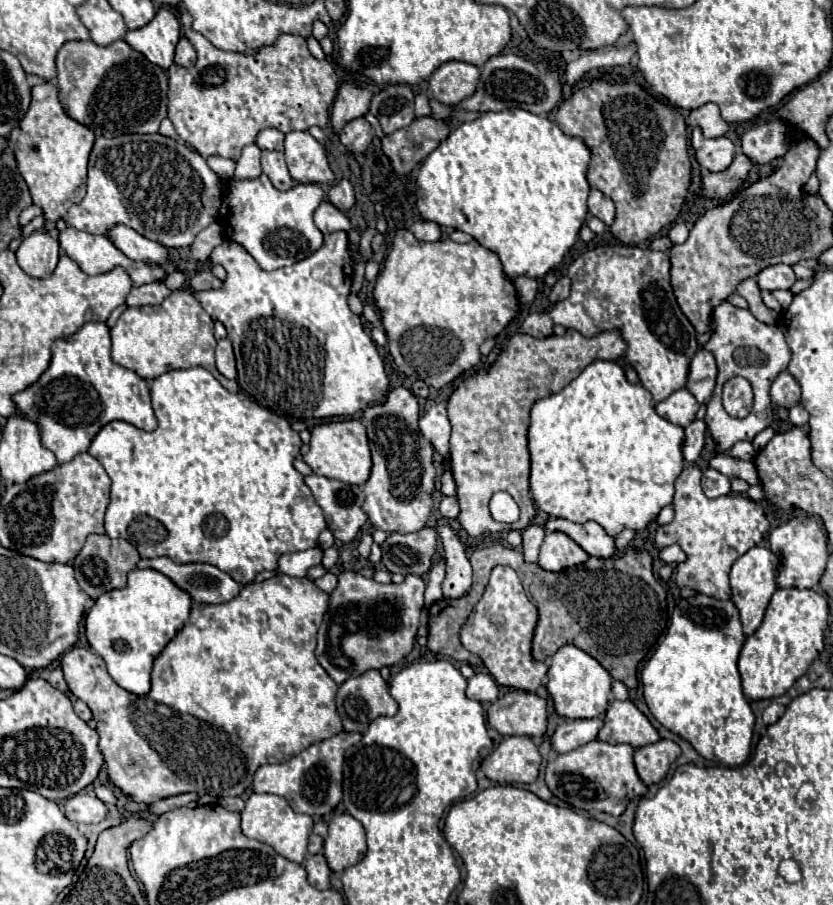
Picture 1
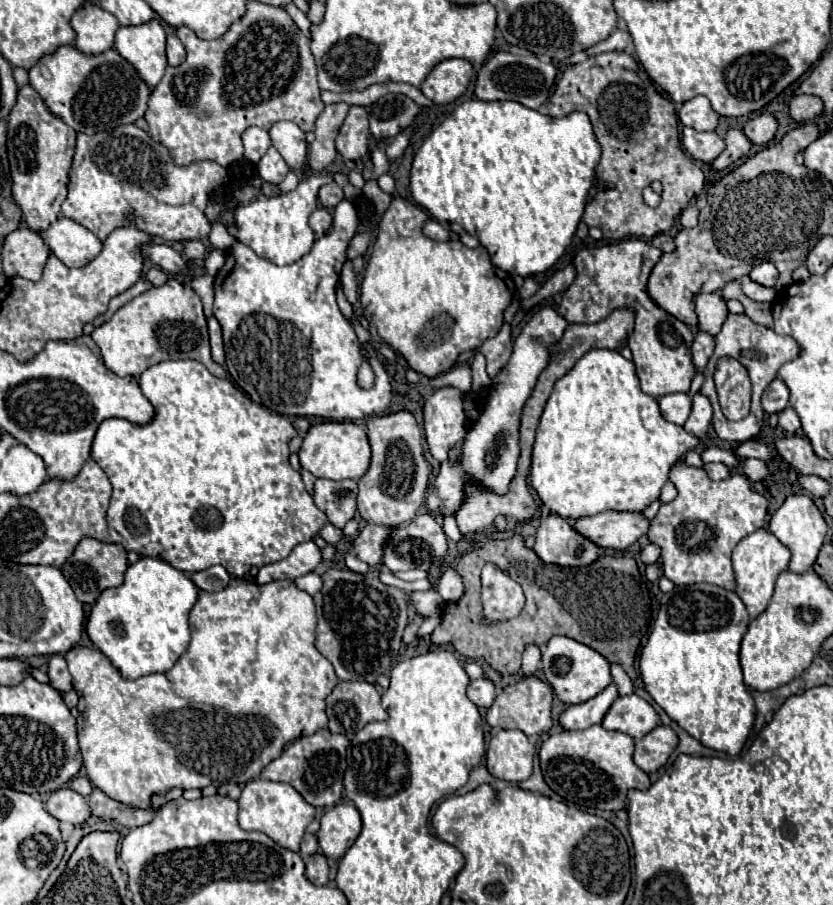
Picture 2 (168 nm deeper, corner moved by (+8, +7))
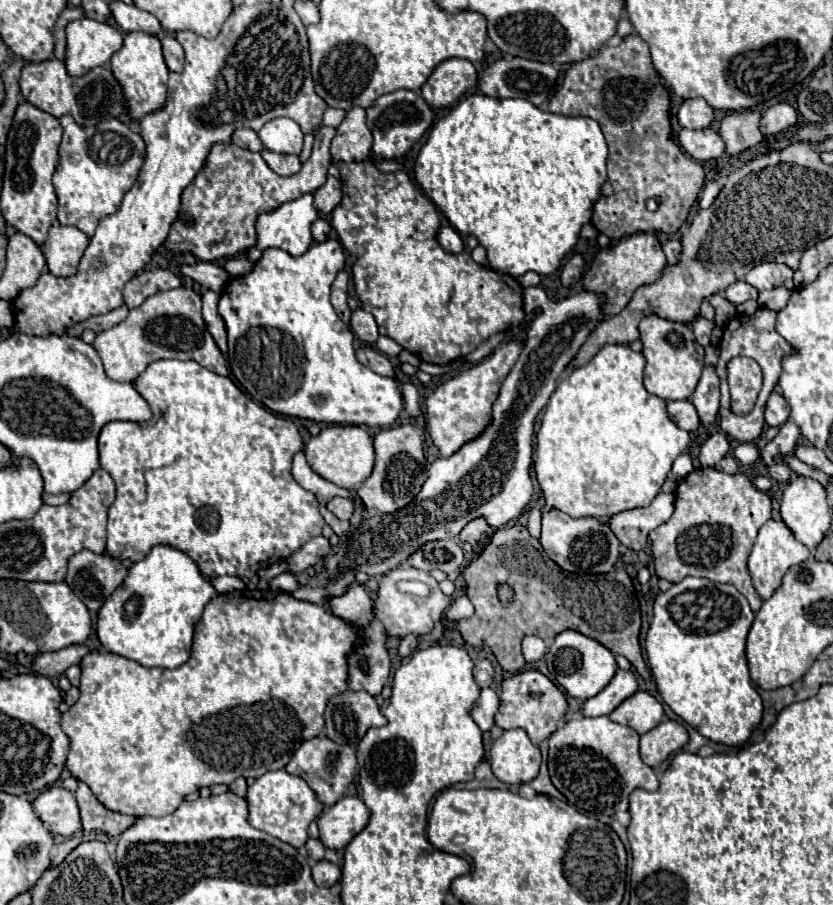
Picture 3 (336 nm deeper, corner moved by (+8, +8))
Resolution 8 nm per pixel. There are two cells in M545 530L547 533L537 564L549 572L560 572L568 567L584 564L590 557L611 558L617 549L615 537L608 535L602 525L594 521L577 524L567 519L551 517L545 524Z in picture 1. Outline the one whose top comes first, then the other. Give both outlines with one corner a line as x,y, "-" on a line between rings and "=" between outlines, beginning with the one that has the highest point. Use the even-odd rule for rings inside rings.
551,517
545,524
545,530
564,532
590,557
611,558
617,549
615,537
608,535
602,525
594,521
577,524
567,519
=
547,531
537,564
549,572
560,572
568,567
584,564
589,558
590,555
564,532

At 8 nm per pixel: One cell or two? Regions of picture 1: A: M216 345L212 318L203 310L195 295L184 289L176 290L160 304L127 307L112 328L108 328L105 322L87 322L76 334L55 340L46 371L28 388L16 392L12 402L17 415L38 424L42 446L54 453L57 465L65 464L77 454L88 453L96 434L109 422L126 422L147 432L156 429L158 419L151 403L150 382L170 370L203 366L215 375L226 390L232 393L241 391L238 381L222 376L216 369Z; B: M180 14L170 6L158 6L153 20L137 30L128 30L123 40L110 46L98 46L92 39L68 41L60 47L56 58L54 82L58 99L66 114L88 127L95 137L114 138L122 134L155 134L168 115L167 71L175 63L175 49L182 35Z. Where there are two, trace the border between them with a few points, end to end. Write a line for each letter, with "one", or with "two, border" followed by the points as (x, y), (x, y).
A: two, border (109, 328), (110, 357), (119, 365), (135, 371), (149, 382)
B: two, border (123, 40), (139, 51), (150, 62), (166, 71)

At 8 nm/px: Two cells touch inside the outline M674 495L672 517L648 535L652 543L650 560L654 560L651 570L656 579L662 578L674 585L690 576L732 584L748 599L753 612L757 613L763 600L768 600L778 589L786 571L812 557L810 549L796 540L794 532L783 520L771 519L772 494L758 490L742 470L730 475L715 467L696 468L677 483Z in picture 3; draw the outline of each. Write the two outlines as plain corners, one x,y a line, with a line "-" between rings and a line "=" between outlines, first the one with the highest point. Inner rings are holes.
700,467
677,483
674,495
675,507
672,517
648,535
652,543
650,560
654,560
654,568
651,564
654,578
662,578
673,585
688,576
732,584
748,599
753,612
757,613
763,601
754,587
747,562
760,528
772,518
772,494
758,490
742,470
730,475
716,470
715,467
=
768,520
759,530
747,562
754,587
762,601
768,600
774,594
791,566
801,564
811,557
810,549
796,540
794,532
786,526
783,520

